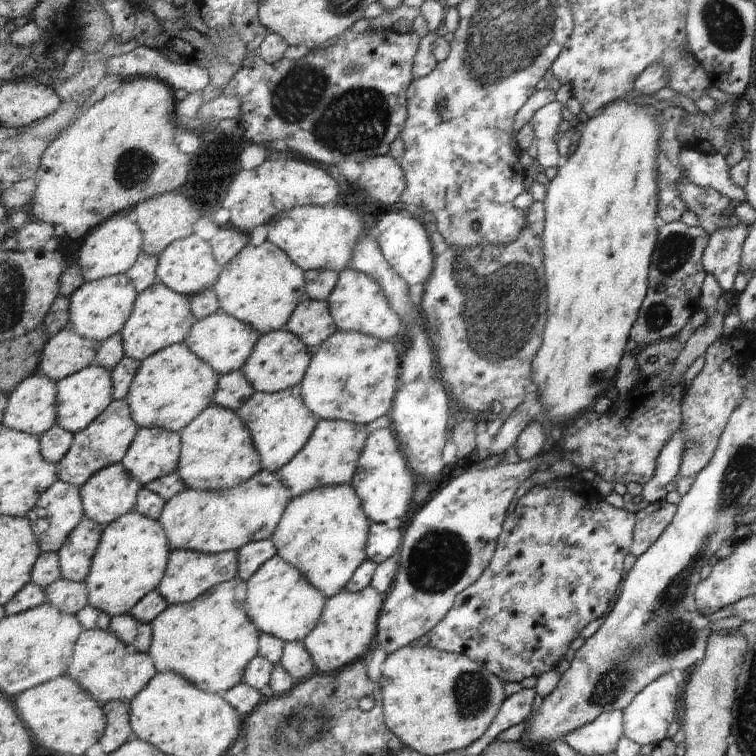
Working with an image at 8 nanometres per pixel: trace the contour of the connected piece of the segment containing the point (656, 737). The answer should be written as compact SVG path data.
M665 674L642 690L633 702L623 709L625 712L624 735L627 738L638 742L641 746L649 746L649 744L656 746L668 738L669 727L675 723L675 698L679 694L678 679L678 675Z

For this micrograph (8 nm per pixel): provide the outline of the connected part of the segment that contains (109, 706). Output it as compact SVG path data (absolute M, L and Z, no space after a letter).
M111 701L102 705L107 716L107 730L100 740L102 750L108 755L119 750L129 739L134 730L130 723L131 701Z

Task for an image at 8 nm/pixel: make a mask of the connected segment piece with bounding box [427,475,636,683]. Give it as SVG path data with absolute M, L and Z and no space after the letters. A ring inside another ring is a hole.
M580 475L571 477L554 478L552 481L535 485L533 490L526 494L509 512L506 521L503 524L498 549L495 552L493 560L483 576L475 584L472 584L466 590L463 590L451 608L450 613L438 624L427 636L429 636L429 645L442 651L455 654L467 655L474 659L487 670L502 678L505 683L521 682L525 677L535 676L537 679L547 672L555 670L555 665L563 656L569 652L569 644L575 642L583 628L587 628L593 620L599 620L601 616L608 614L611 610L611 602L616 602L617 590L620 590L619 584L623 578L623 562L627 554L631 552L634 545L634 530L636 526L636 513L618 509L603 500L601 495L593 484L588 484Z

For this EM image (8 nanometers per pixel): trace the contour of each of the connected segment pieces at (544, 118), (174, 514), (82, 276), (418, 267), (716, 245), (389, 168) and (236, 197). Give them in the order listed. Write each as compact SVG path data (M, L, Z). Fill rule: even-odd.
M559 101L547 104L535 112L535 116L530 122L536 136L536 160L544 169L553 167L558 169L565 163L565 159L559 154L559 146L557 146L557 138L555 138L561 122L565 120L563 112L561 112L562 108Z
M263 470L235 488L187 488L166 501L160 521L166 528L172 551L195 550L205 554L221 554L238 551L250 542L271 539L293 499L294 492L276 473Z
M128 213L113 215L102 225L96 226L81 241L77 262L65 269L62 276L62 294L70 297L87 281L98 281L111 275L126 274L135 266L139 255L143 252L143 230L136 222L127 218Z
M391 212L381 222L373 224L372 230L385 258L408 285L423 284L430 280L434 273L433 260L436 256L433 256L431 236L423 226L422 220L417 220L417 216L413 218L413 216L403 216L401 212Z
M733 219L730 226L719 227L708 234L707 246L702 252L701 266L715 278L721 290L731 290L738 272L741 249L748 226Z
M379 155L362 163L359 186L377 202L393 206L407 190L406 172L402 162L389 155Z
M289 158L287 162L267 159L259 168L241 169L238 172L229 186L222 206L231 211L232 226L241 232L250 233L257 226L267 225L286 210L299 206L332 206L337 198L339 198L339 186L331 176L327 176L327 172L323 168L309 164L305 160L295 160L295 158Z

